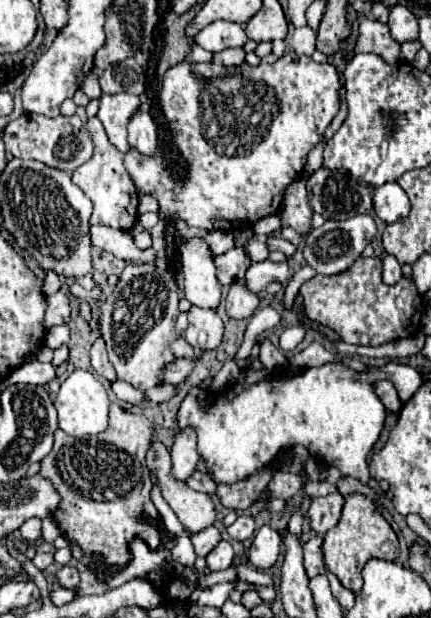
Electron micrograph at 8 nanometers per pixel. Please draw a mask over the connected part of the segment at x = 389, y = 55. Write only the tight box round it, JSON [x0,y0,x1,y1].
[355,17,401,61]

